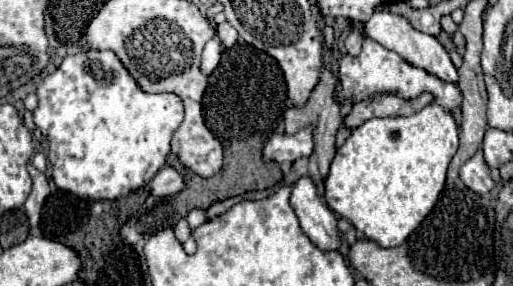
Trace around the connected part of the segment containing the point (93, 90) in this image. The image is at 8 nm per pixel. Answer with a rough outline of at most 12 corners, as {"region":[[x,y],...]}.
{"region":[[112,51],[36,87],[54,185],[80,199],[144,187],[182,123]]}

